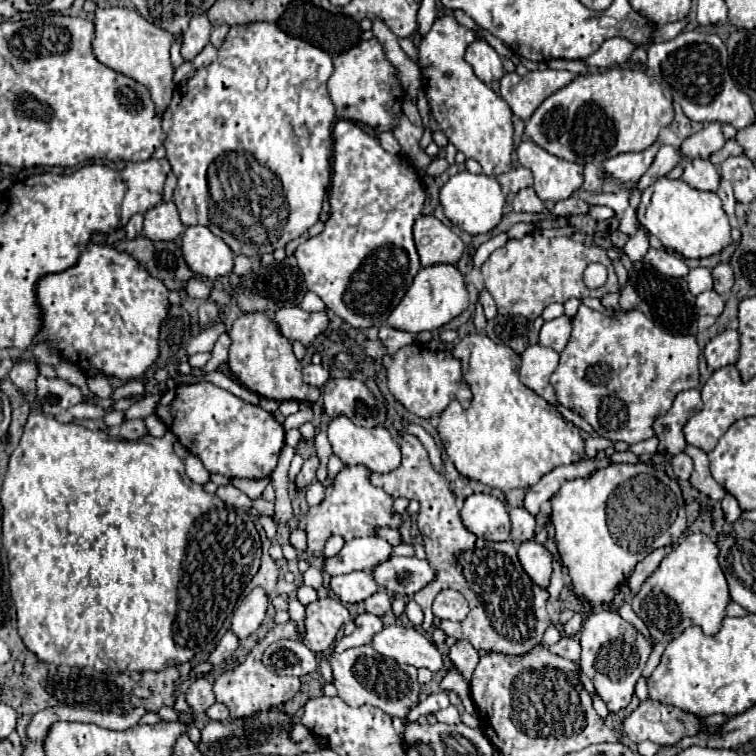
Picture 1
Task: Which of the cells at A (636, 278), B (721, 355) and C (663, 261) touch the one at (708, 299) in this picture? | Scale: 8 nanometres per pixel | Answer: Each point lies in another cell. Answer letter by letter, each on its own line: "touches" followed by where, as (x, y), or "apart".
A: touches (694, 306)
B: apart
C: apart

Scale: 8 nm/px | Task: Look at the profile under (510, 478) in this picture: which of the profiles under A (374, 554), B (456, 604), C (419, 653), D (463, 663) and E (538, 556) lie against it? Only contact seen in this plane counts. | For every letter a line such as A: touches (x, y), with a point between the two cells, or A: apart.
A: apart
B: apart
C: apart
D: apart
E: apart

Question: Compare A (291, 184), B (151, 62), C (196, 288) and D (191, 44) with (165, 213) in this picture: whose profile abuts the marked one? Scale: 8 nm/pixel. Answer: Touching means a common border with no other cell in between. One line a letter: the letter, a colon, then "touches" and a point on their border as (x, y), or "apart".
A: touches (178, 214)
B: apart
C: apart
D: apart

